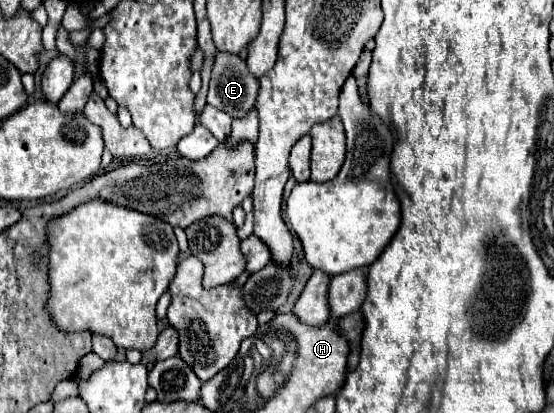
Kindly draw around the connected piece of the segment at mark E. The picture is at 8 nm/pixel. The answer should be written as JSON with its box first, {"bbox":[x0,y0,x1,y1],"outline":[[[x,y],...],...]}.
{"bbox":[207,51,259,119],"outline":[[[217,51],[209,81],[207,103],[229,113],[231,119],[241,119],[251,109],[255,109],[257,93],[259,81],[251,77],[245,59],[235,53]]]}

